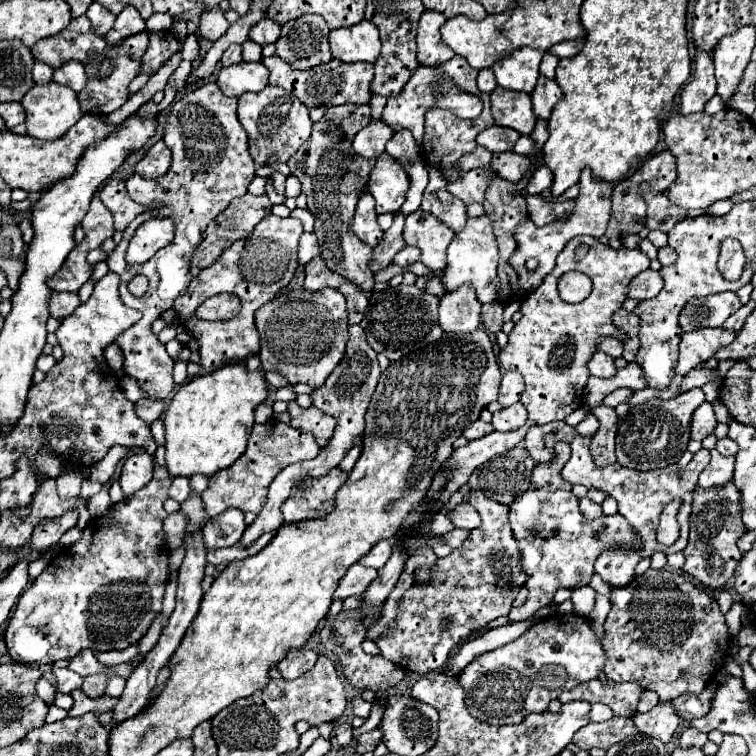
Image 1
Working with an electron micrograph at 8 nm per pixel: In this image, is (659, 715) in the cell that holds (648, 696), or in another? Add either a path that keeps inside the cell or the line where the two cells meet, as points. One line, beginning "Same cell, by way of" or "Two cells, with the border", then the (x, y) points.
Two cells, with the border (637, 711), (640, 711), (641, 713), (649, 712), (650, 710), (652, 710), (652, 708), (654, 708), (654, 706), (657, 706), (660, 702)

